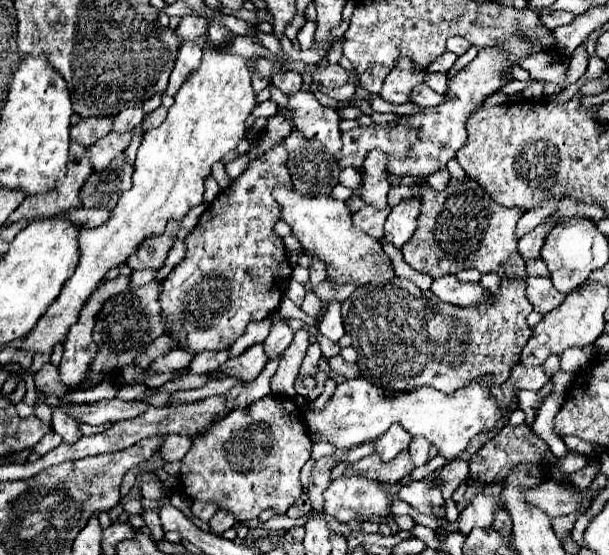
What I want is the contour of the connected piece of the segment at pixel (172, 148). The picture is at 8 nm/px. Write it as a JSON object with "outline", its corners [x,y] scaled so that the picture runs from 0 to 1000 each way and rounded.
{"outline":[[[338,29],[338,40],[342,76],[332,90],[332,112],[289,166],[273,216],[259,231],[236,241],[220,295],[217,339],[200,346],[174,404],[154,414],[131,411],[131,476],[125,479],[118,501],[105,512],[99,533],[46,602],[36,631],[85,634],[92,616],[105,616],[115,584],[128,577],[135,548],[171,505],[171,494],[184,479],[207,472],[207,465],[243,425],[266,422],[276,396],[299,396],[315,371],[332,368],[335,321],[345,314],[348,295],[365,288],[365,281],[384,270],[401,249],[404,213],[424,187],[414,159],[414,133],[420,123],[407,119],[407,112],[420,112],[424,105],[404,108],[391,97],[381,97],[378,72],[388,61],[368,50],[351,29]]]}

